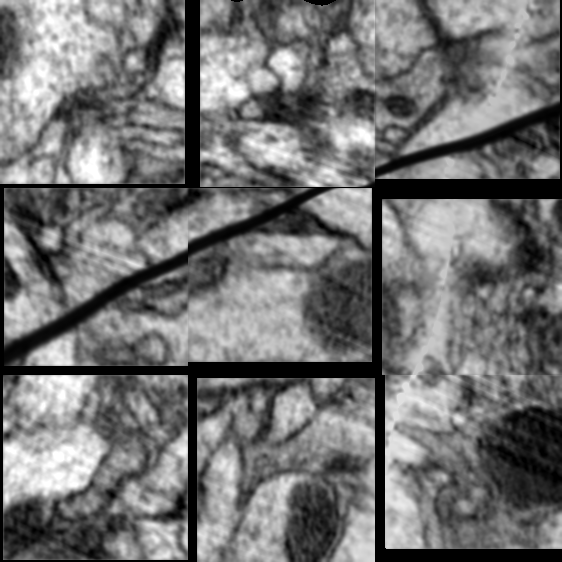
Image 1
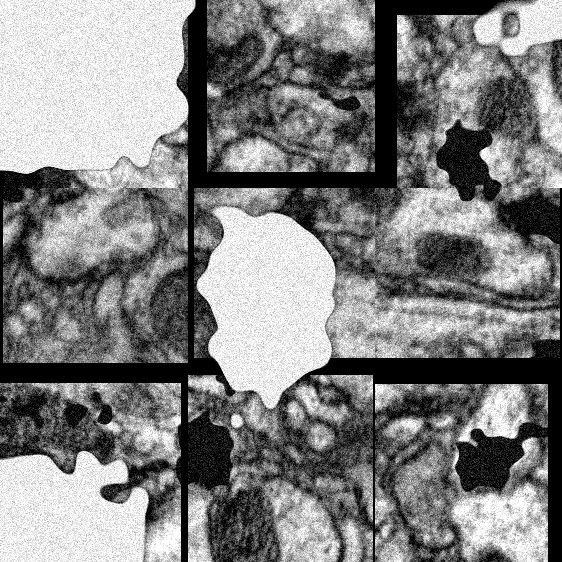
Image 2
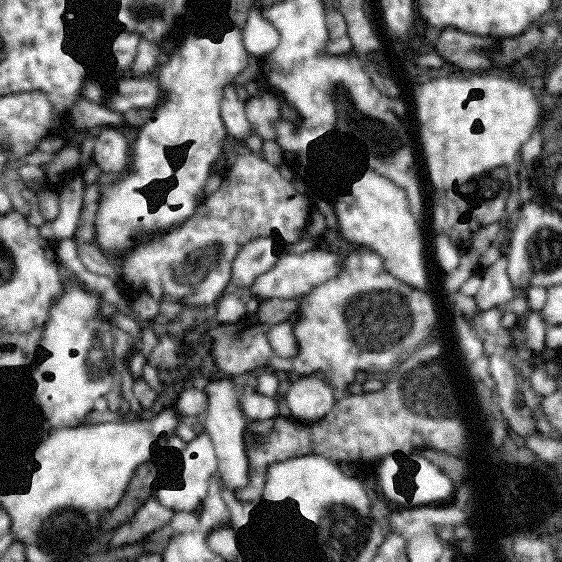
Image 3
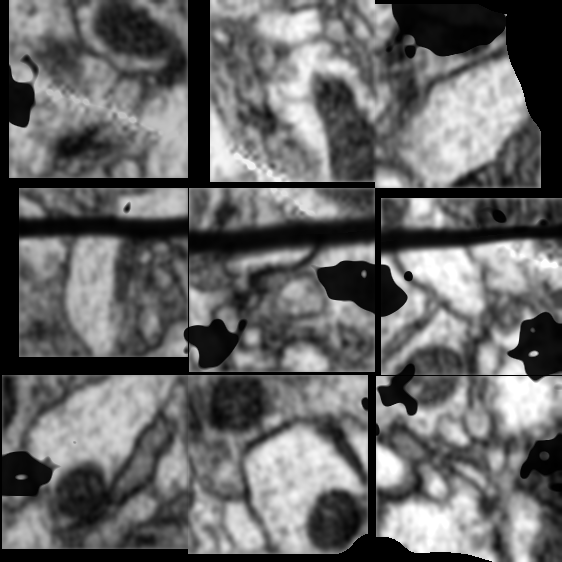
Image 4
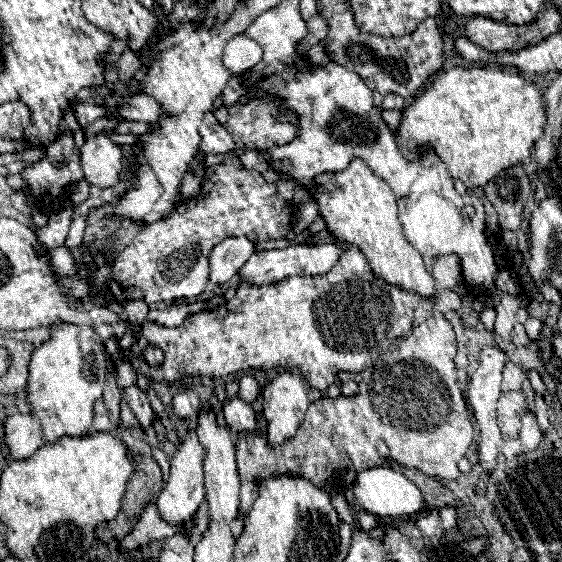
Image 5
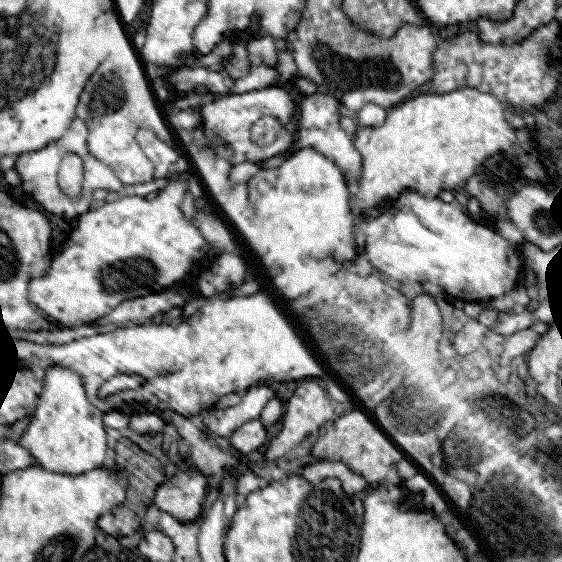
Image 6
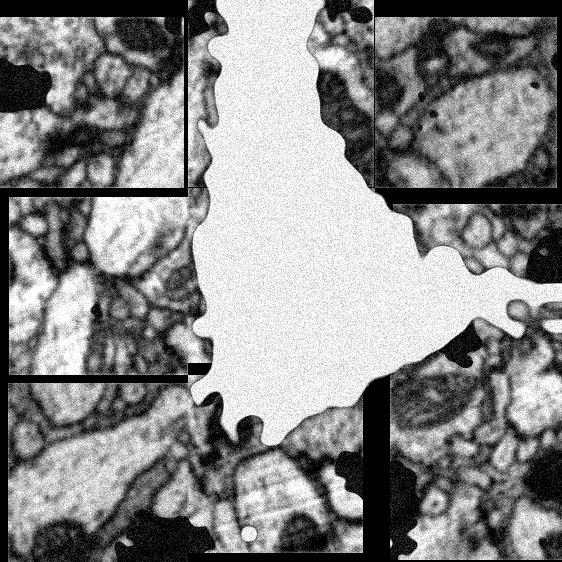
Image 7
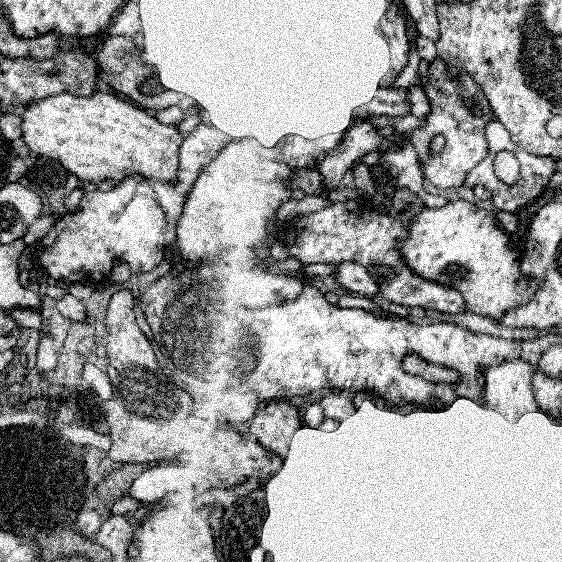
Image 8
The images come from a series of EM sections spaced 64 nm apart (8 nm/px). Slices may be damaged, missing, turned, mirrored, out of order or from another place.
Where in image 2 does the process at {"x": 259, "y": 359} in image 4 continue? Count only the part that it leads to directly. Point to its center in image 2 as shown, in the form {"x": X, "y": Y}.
{"x": 321, "y": 438}

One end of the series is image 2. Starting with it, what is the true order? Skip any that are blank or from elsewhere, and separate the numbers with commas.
2, 6, 8, 1, 5, 3, 7, 4

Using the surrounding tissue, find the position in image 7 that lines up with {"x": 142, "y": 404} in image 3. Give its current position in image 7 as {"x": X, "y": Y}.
{"x": 139, "y": 412}

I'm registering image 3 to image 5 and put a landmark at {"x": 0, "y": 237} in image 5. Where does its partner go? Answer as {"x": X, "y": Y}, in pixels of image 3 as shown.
{"x": 5, "y": 229}

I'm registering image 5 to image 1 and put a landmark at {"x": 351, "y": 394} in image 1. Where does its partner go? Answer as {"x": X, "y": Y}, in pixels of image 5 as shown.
{"x": 343, "y": 394}

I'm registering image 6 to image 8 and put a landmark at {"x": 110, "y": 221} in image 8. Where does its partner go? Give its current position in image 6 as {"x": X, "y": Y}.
{"x": 437, "y": 231}

